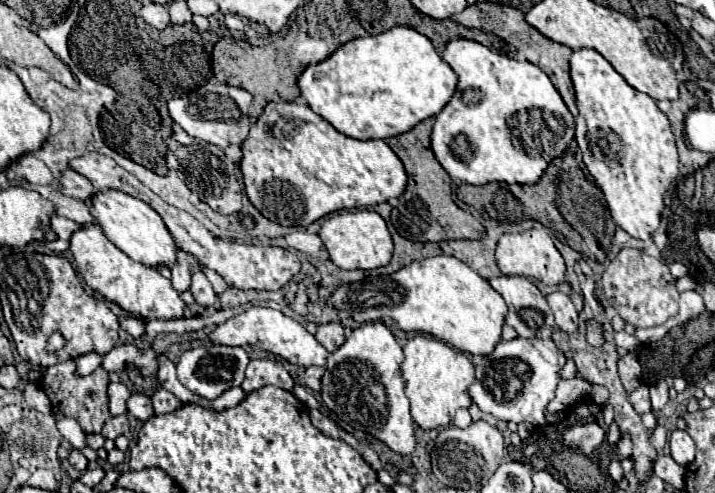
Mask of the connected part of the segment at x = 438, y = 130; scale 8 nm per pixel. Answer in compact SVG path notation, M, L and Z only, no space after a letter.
M470 39L450 41L442 53L442 59L458 75L458 87L454 97L436 117L432 129L432 151L438 163L452 179L460 179L470 185L486 185L492 181L520 185L536 183L548 167L548 161L562 155L574 139L574 117L548 75L528 61L514 61L508 55L490 51L486 45Z

